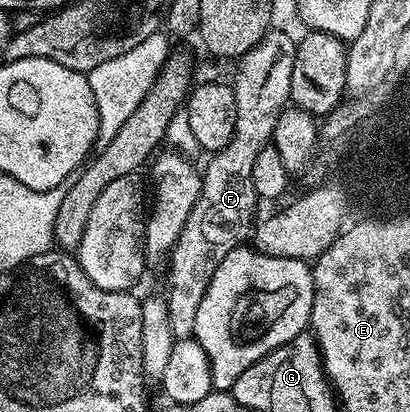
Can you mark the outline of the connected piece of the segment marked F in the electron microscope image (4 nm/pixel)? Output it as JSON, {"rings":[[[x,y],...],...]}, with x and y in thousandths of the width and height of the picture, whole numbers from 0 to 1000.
{"rings":[[[663,68],[656,78],[649,78],[644,92],[634,104],[627,107],[627,112],[607,124],[605,131],[583,143],[578,158],[578,163],[583,160],[583,165],[576,180],[576,194],[568,194],[566,199],[566,211],[571,216],[571,226],[576,228],[576,311],[568,316],[568,340],[563,345],[556,345],[556,354],[551,354],[546,364],[520,371],[505,386],[510,388],[510,393],[502,408],[495,405],[493,413],[495,430],[490,471],[480,490],[473,493],[468,510],[461,515],[459,534],[451,539],[449,558],[441,561],[439,578],[432,583],[429,592],[424,595],[424,604],[410,626],[410,643],[405,650],[405,658],[410,655],[410,675],[405,680],[405,711],[400,711],[400,726],[405,740],[410,743],[412,801],[417,801],[424,820],[432,825],[454,825],[471,818],[478,791],[478,760],[488,748],[488,735],[493,735],[495,731],[498,714],[505,711],[507,687],[515,684],[517,665],[527,660],[527,655],[534,650],[537,636],[541,636],[546,626],[554,624],[566,604],[588,600],[617,566],[622,541],[620,515],[624,510],[624,500],[629,500],[629,483],[622,471],[622,454],[620,449],[615,449],[615,405],[617,396],[624,393],[624,379],[629,376],[634,364],[651,357],[661,347],[673,296],[680,291],[680,282],[688,274],[690,265],[700,260],[700,252],[705,250],[710,223],[712,160],[717,158],[722,117],[724,109],[717,92],[710,95],[698,80],[676,73],[676,68]]]}

